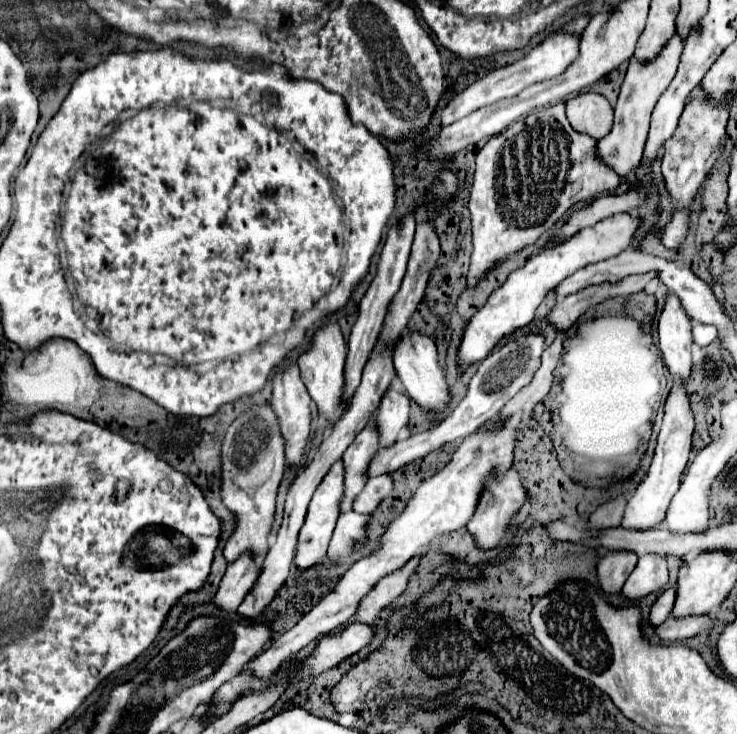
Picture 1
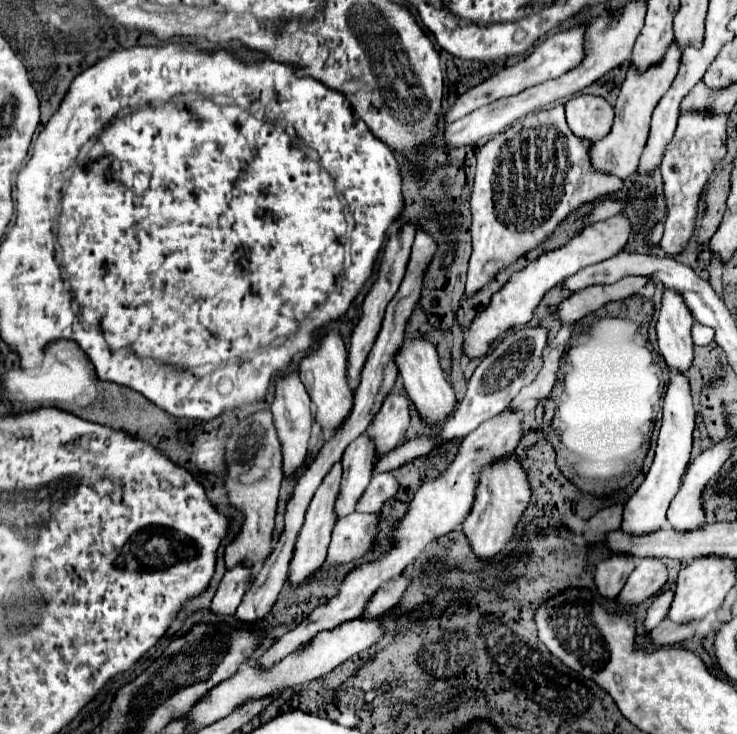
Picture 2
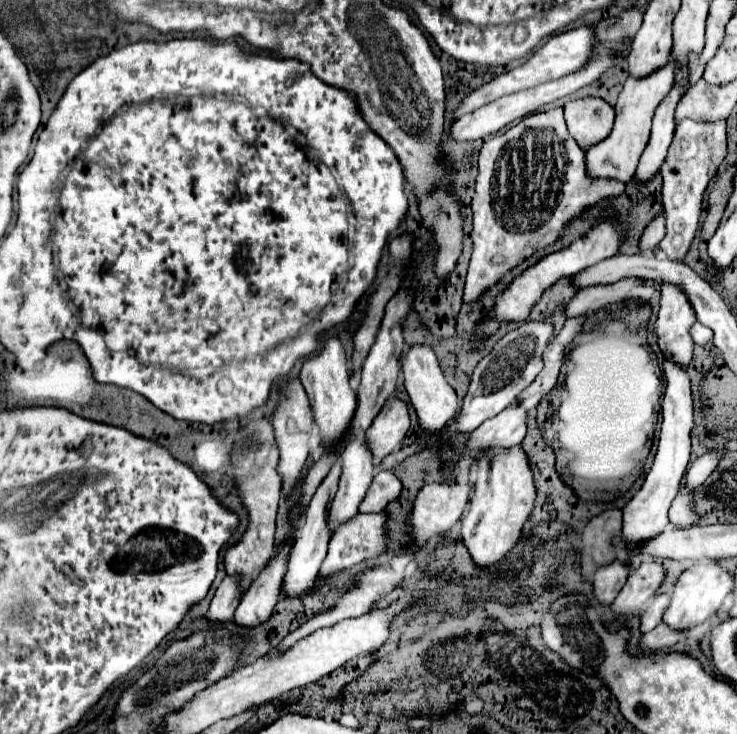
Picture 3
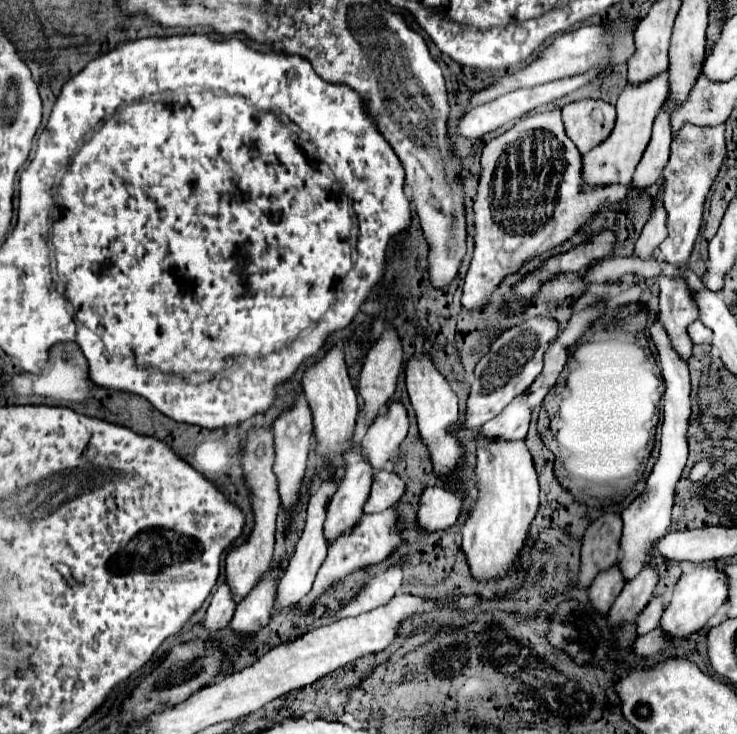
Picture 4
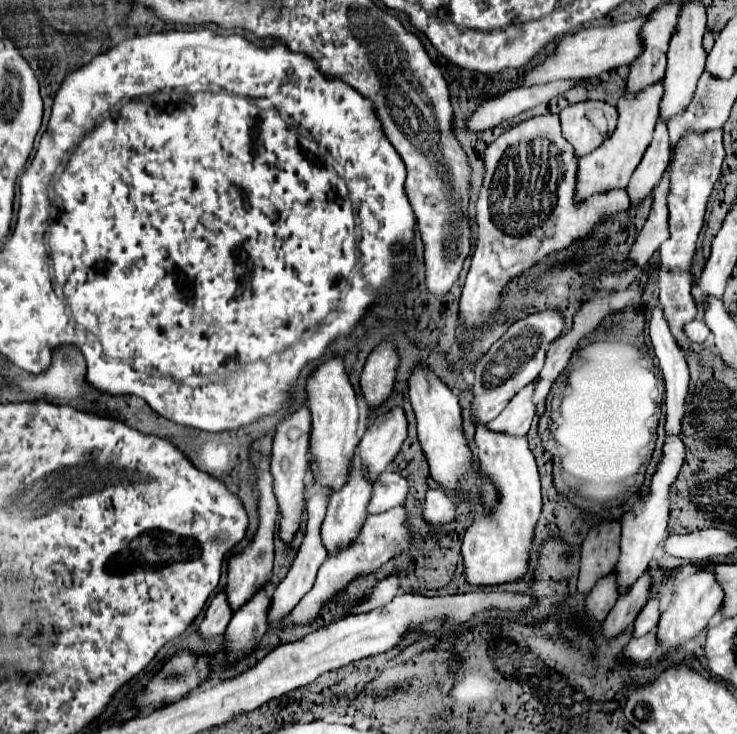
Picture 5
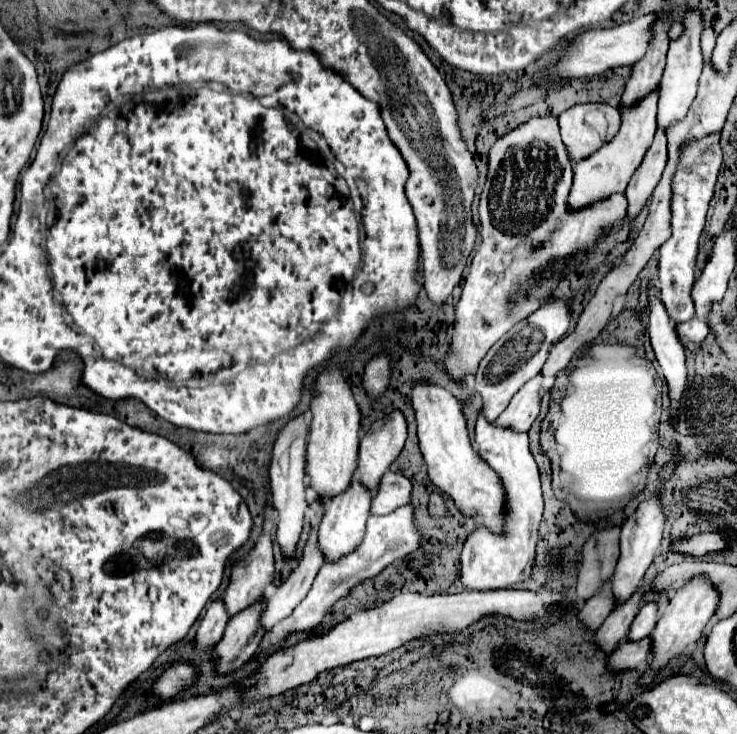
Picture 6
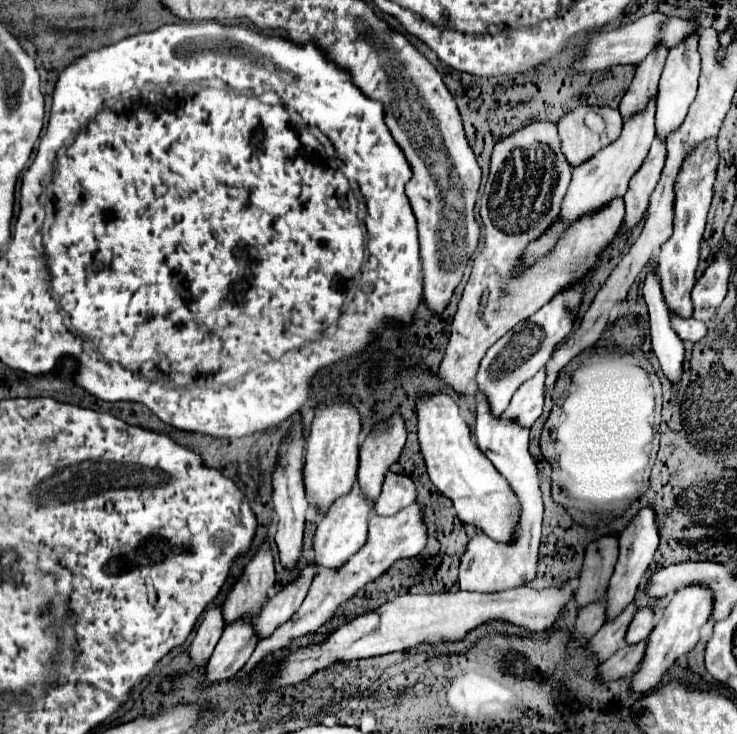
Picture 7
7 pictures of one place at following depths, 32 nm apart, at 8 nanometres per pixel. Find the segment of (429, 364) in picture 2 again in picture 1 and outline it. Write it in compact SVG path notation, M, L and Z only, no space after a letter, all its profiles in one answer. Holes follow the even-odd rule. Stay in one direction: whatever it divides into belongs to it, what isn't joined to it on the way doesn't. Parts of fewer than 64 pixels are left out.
M418 330L414 332L404 332L400 336L400 340L396 342L396 346L392 348L392 360L394 360L394 368L396 374L400 378L400 382L404 384L406 392L410 394L410 398L414 398L422 408L432 408L432 410L440 410L448 404L448 388L446 388L446 380L444 380L444 370L438 364L438 354L436 354L436 344L434 338L428 334L422 334Z

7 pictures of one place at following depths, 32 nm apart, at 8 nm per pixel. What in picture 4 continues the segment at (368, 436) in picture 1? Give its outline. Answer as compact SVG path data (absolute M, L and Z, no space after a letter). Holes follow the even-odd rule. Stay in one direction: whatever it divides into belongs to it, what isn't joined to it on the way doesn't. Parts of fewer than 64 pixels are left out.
M352 444L348 452L344 452L344 476L340 480L340 488L328 506L328 516L324 522L326 540L332 542L340 532L346 532L356 524L356 520L364 514L362 506L368 498L368 488L374 478L374 468L368 458L362 454L360 444Z

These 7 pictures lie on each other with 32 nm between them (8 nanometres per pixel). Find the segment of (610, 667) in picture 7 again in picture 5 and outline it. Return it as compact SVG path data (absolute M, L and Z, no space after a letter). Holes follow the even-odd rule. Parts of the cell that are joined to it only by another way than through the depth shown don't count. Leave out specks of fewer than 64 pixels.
M650 632L650 634L642 636L642 638L632 638L632 640L628 642L628 646L624 648L622 656L624 656L624 658L630 658L630 660L634 660L634 662L638 662L638 664L642 664L642 662L646 662L650 656L654 656L654 654L658 652L658 648L660 648L658 638L656 638L654 632Z

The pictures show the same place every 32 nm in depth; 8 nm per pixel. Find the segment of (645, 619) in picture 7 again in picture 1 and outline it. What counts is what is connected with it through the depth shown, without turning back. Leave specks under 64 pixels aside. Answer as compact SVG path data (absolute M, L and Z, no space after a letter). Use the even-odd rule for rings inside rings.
M676 586L668 588L668 590L656 600L656 604L652 606L652 610L650 610L650 624L652 624L652 626L662 624L662 622L670 616L670 612L672 612L672 608L674 608L674 600L676 600Z

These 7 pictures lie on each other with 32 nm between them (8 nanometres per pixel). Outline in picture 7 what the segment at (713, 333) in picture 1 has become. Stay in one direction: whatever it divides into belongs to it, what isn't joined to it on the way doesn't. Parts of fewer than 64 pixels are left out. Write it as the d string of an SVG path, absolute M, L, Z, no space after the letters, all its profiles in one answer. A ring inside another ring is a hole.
M670 316L674 332L684 340L684 342L700 342L708 328L704 322L694 322L694 320L680 320L678 316Z

